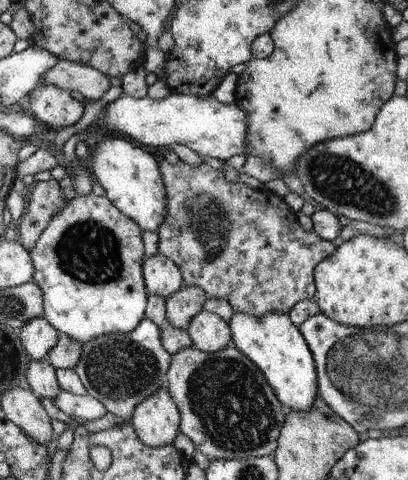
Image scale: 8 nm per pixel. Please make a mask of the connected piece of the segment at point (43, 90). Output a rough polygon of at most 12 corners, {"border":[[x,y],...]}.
{"border":[[54,85],[27,99],[32,114],[55,133],[84,115],[81,98]]}

